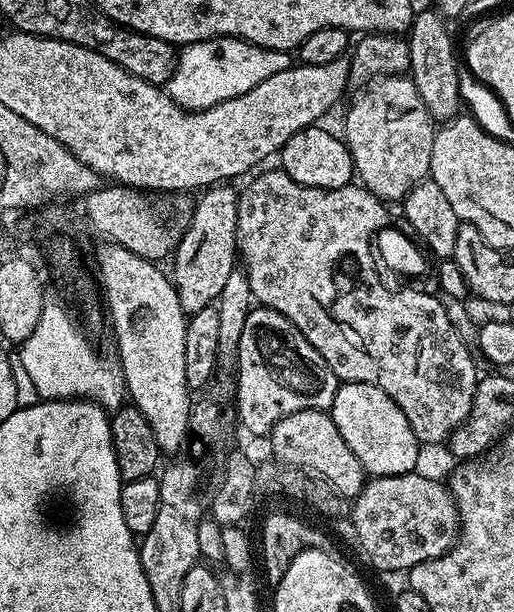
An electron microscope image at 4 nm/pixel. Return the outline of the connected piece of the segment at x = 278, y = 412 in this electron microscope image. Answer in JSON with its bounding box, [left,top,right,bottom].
[237,341,341,438]

